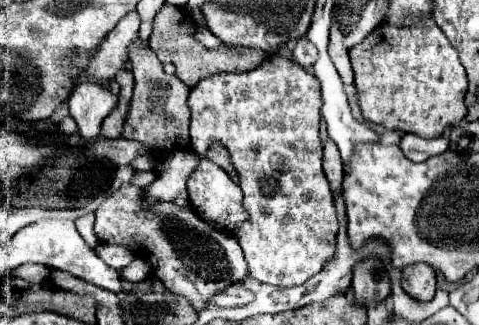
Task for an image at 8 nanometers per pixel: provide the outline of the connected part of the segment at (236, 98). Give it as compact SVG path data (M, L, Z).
M270 56L268 60L264 60L258 68L244 72L244 74L214 74L208 76L204 80L200 80L196 84L196 88L192 88L190 98L190 112L192 112L192 122L190 122L190 142L192 148L198 156L206 156L206 150L212 142L220 142L222 146L226 146L226 150L232 156L232 164L240 176L240 188L244 192L244 200L242 206L248 210L250 220L244 222L238 230L236 230L236 240L240 242L248 268L250 268L250 276L264 282L264 284L282 284L282 286L298 286L304 284L310 276L318 274L324 266L326 260L330 260L330 256L334 254L334 246L336 246L336 234L338 234L338 220L336 220L336 208L334 208L334 198L330 192L330 184L322 172L322 142L318 136L318 128L320 128L320 106L322 106L322 98L320 98L320 84L318 80L308 74L300 64L296 64L294 60L282 58L282 56Z

